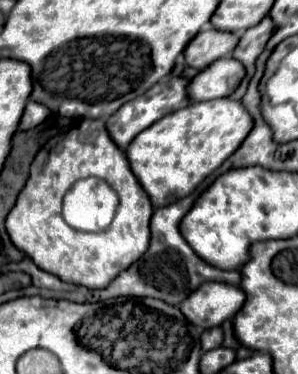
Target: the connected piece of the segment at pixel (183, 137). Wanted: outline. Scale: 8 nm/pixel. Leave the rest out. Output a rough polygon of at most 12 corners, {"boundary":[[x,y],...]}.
{"boundary":[[236,100],[192,102],[128,144],[152,206],[188,196],[242,144]]}

